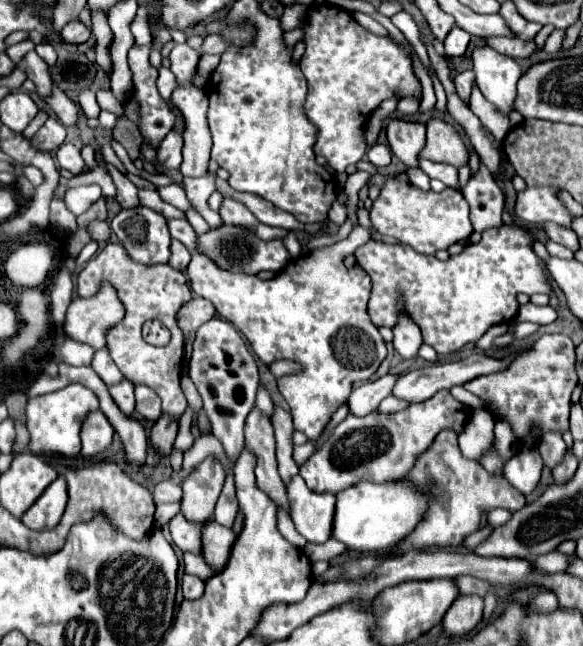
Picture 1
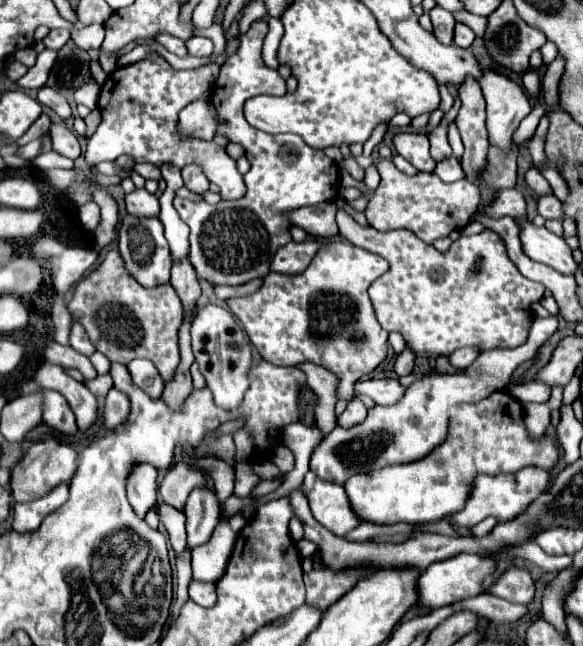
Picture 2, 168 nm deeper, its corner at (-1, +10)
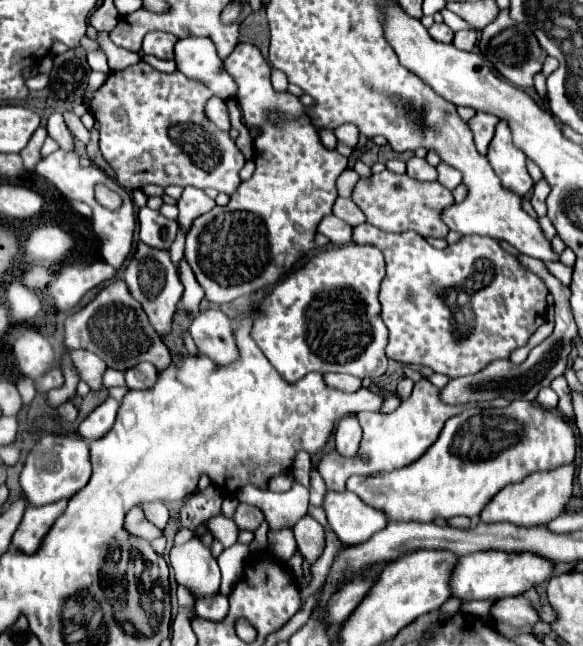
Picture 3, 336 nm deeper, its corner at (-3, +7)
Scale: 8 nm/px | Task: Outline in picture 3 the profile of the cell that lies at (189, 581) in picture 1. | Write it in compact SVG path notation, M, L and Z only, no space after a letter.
M216 595L212 601L196 601L196 615L202 619L224 619L228 615L228 597Z

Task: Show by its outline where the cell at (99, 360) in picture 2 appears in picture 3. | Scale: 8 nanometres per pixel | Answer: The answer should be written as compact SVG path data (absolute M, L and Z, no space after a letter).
M106 369L106 373L104 373L104 385L106 387L122 387L122 385L126 385L124 373L116 371L116 369Z

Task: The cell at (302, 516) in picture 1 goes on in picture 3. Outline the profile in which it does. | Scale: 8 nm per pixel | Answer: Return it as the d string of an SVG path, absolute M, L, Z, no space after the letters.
M330 491L324 499L324 511L334 533L346 545L364 543L388 525L388 517L384 511L366 505L350 491Z

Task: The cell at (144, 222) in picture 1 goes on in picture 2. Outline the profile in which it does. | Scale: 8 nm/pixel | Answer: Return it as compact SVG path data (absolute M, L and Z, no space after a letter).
M126 212L118 224L118 250L126 262L128 272L138 282L142 282L142 286L158 286L162 282L170 282L172 256L170 256L170 248L166 246L162 222L158 222L158 218L134 216Z

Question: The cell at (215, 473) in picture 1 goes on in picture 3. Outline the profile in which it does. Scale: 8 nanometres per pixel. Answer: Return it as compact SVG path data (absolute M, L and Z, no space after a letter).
M198 537L190 539L184 545L174 545L170 549L170 565L174 567L174 575L176 575L178 585L184 585L194 599L218 595L218 589L220 589L220 569L218 569L218 563L212 557L210 549L204 547Z

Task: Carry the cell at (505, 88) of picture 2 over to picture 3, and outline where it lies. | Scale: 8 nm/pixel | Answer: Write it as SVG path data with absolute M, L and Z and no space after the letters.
M500 121L496 127L496 135L488 147L488 159L496 175L500 177L502 187L522 197L532 189L534 181L526 171L526 163L524 163L526 155L514 147L512 133L508 125L504 125L504 121Z

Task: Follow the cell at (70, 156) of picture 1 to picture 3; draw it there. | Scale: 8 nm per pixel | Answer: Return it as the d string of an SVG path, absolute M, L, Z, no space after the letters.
M52 113L48 117L48 135L60 143L62 149L74 149L74 137L70 135L62 113Z

